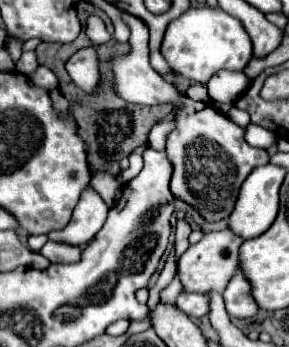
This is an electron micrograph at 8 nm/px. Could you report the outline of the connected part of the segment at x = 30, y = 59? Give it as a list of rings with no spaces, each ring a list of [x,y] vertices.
[[[22,52],[20,60],[16,62],[16,70],[30,76],[34,70],[38,68],[38,60],[36,60],[36,54],[34,52]]]

